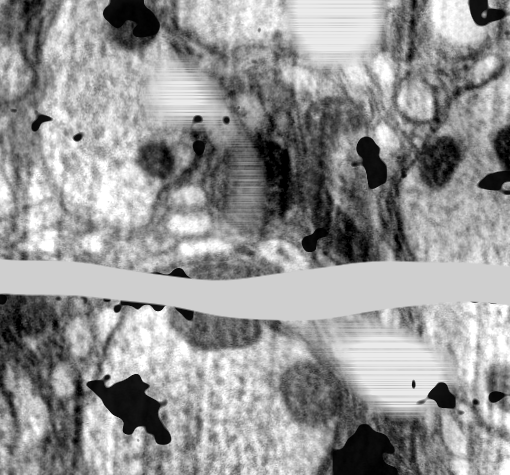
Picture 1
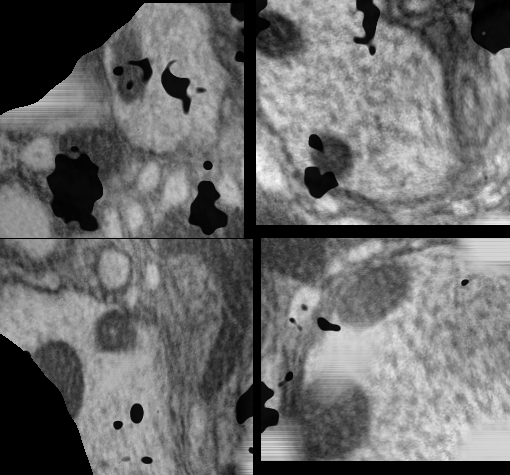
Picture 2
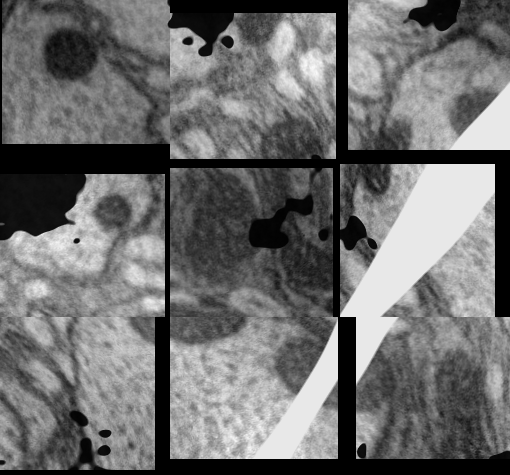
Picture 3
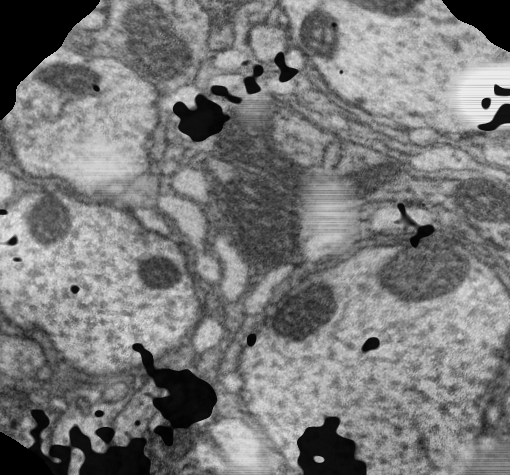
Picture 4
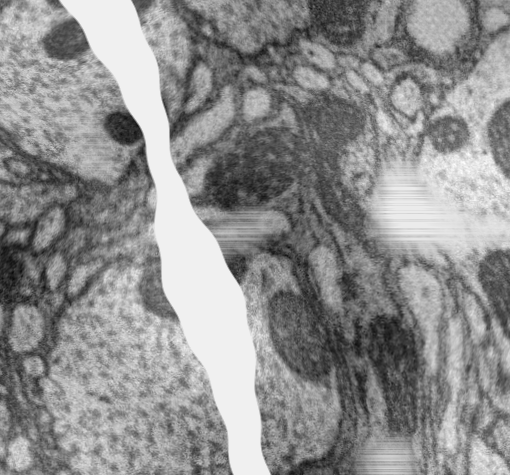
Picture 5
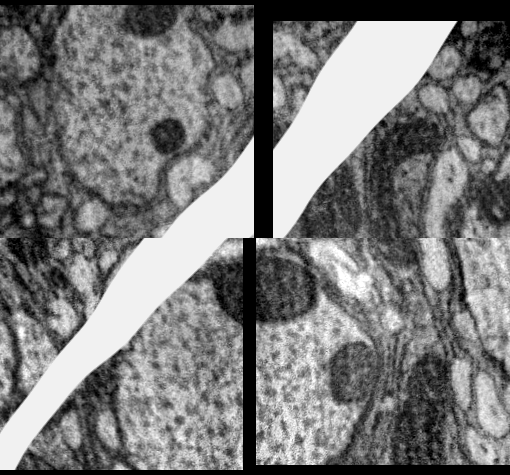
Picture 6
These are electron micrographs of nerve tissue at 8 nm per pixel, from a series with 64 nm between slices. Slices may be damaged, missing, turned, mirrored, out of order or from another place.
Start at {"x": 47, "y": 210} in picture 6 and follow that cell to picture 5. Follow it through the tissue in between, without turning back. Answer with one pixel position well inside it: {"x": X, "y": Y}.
{"x": 50, "y": 227}

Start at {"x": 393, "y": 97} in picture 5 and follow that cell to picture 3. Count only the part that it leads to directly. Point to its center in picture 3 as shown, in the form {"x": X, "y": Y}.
{"x": 360, "y": 70}

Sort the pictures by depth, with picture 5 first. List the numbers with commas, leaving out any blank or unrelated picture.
5, 4, 2, 1, 3, 6

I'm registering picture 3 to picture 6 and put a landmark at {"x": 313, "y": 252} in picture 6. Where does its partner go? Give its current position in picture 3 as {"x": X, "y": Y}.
{"x": 229, "y": 301}

